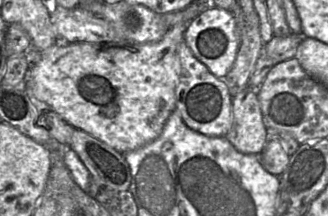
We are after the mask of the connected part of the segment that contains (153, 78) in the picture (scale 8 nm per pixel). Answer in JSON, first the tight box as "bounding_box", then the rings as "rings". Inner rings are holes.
{"bounding_box":[24,22,190,153],"rings":[[[179,22],[169,27],[164,37],[156,43],[134,43],[132,41],[120,40],[99,43],[73,42],[66,45],[58,45],[58,39],[56,39],[54,45],[42,51],[35,48],[31,50],[30,45],[30,48],[27,49],[27,53],[33,56],[33,62],[27,71],[27,78],[24,79],[24,82],[26,83],[26,87],[31,88],[36,98],[50,105],[56,113],[74,128],[81,129],[93,135],[121,153],[138,149],[151,143],[160,136],[168,117],[176,109],[176,87],[180,76],[178,50],[180,43],[184,40],[184,33],[188,23],[190,22]]]}

